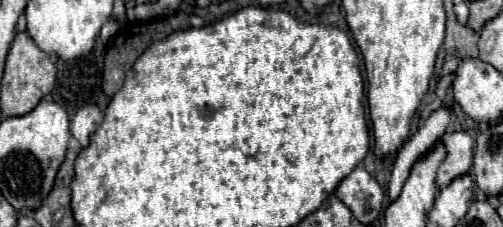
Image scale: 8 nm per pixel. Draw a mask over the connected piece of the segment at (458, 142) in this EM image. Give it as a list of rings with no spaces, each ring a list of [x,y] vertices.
[[[459,131],[459,133],[445,133],[437,143],[441,143],[447,151],[447,157],[437,169],[437,179],[435,185],[443,189],[449,185],[455,177],[469,173],[473,167],[473,139]]]

